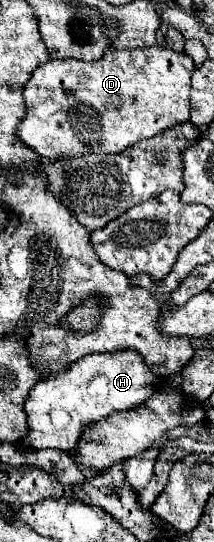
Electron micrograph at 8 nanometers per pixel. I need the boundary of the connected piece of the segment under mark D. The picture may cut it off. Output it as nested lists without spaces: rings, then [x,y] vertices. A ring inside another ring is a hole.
[[[160,44],[140,50],[110,48],[98,62],[90,64],[74,58],[48,60],[34,70],[24,86],[26,116],[24,122],[20,122],[18,134],[40,156],[50,158],[52,162],[88,154],[120,154],[134,142],[152,138],[160,134],[160,130],[188,120],[192,72],[194,62],[188,54],[168,50]]]

